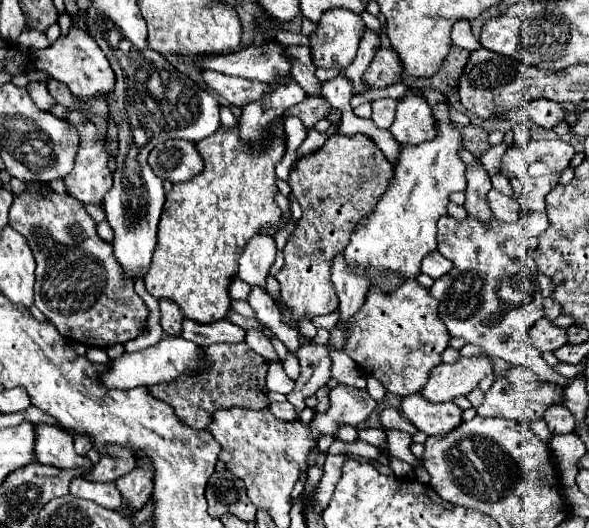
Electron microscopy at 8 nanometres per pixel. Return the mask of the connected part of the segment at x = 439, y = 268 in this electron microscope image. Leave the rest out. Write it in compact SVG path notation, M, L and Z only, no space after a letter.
M432 251L422 261L422 273L430 275L432 279L438 279L438 277L446 275L446 271L450 271L450 267L452 267L452 263L446 257L442 257L438 251Z

